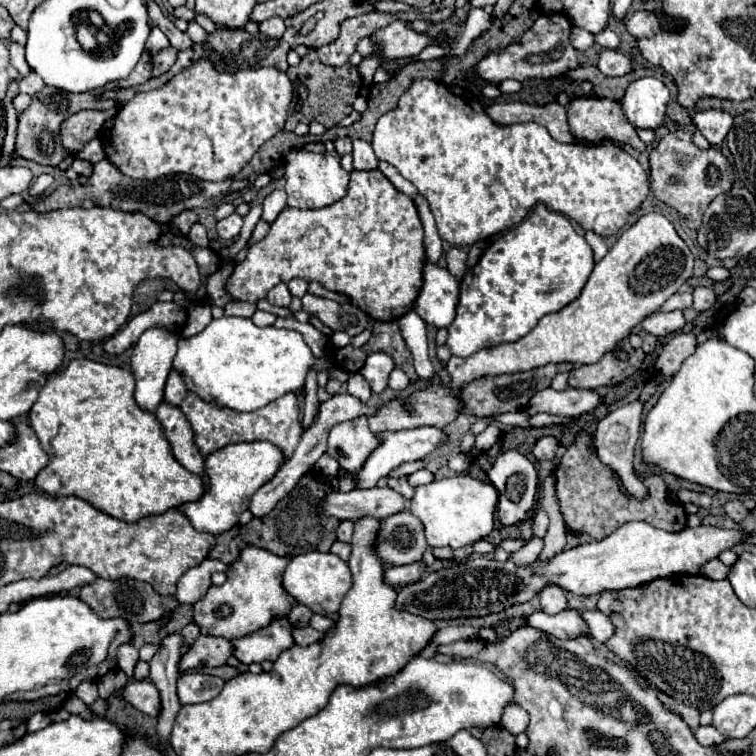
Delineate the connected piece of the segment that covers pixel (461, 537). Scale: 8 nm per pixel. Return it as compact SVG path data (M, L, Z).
M458 473L454 477L416 487L414 497L410 501L410 511L424 523L430 547L460 549L466 545L474 545L476 541L490 535L490 531L494 529L496 505L498 491L492 483L472 479L466 473Z

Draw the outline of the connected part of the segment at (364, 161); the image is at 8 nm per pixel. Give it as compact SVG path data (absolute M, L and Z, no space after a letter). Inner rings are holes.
M360 139L354 141L352 157L354 157L354 169L370 171L370 169L376 169L378 167L378 157L374 155L372 145L366 143L366 141L360 141Z

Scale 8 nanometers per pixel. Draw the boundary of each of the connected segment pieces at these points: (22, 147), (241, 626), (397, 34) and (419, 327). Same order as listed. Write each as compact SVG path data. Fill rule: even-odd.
M106 85L104 89L92 89L86 93L68 93L60 91L56 87L44 87L42 89L42 101L38 95L32 99L32 105L18 117L18 137L16 137L16 153L24 159L36 161L40 165L56 165L60 159L64 159L64 147L60 143L60 125L64 119L70 115L84 111L84 109L98 109L98 111L108 111L114 107L112 101L100 101L100 93L106 89L112 89L112 85Z
M246 547L236 563L228 567L228 579L220 587L210 587L208 593L194 605L194 623L202 635L240 639L266 627L272 617L286 617L296 603L282 587L282 573L288 559L280 559L270 551Z
M404 21L390 23L386 29L376 31L372 37L380 43L380 53L388 59L412 57L430 45L430 39L426 35L408 29Z
M408 311L398 319L402 337L414 357L414 367L418 377L430 381L432 379L432 363L428 359L428 343L426 343L426 323L418 317L416 311Z

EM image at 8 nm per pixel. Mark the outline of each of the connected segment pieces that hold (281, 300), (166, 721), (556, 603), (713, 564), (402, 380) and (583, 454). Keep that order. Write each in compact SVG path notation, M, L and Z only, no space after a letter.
M282 283L282 285L276 285L276 287L272 287L272 289L268 291L266 299L268 299L268 303L272 303L272 305L278 305L278 307L288 307L292 297L290 297L290 291L288 291L288 287Z
M170 633L162 639L160 651L150 661L150 681L158 687L162 697L162 713L158 717L160 749L166 749L166 745L170 743L170 731L182 707L176 695L176 679L180 675L178 663L182 657L180 647L182 647L182 635Z
M548 585L540 591L540 609L548 615L560 613L566 609L566 595L564 589L558 585Z
M712 559L700 569L700 573L710 577L710 579L726 579L728 577L728 567L720 559Z
M394 369L394 371L390 373L390 381L388 381L388 385L390 385L394 391L404 391L404 389L408 387L408 383L410 383L410 379L408 379L408 375L406 375L404 371Z
M580 433L574 445L568 447L564 457L558 461L554 475L556 475L556 497L560 501L560 511L564 515L566 525L576 533L588 533L596 541L608 537L620 525L630 521L646 521L664 531L682 531L686 527L684 507L668 501L668 489L658 475L648 475L644 479L644 485L650 491L648 499L638 501L634 497L620 495L618 483L614 479L616 473L600 463L592 439L586 433Z

